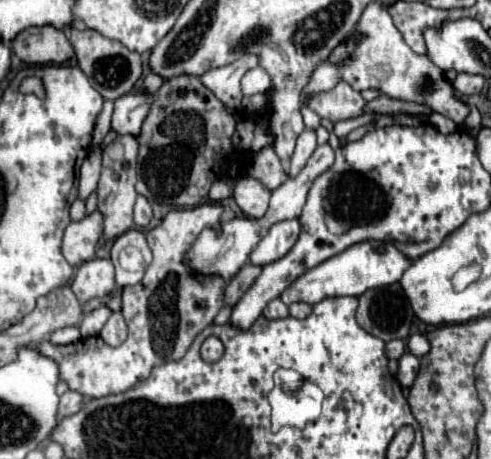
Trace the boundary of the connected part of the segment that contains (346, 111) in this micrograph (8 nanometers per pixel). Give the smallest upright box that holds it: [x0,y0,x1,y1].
[309,83,367,123]

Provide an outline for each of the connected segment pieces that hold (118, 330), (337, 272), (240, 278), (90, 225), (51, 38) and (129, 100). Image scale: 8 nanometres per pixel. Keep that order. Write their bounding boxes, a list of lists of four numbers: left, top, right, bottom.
[[101,313,127,347],[279,241,411,305],[223,265,261,305],[61,211,103,267],[11,25,75,65],[111,91,151,135]]

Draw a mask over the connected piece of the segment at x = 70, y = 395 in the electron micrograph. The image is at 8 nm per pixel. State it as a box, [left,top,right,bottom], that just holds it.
[57,391,83,419]

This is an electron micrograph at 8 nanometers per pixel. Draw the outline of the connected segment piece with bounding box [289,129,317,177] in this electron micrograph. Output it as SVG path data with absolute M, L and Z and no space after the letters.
M305 129L301 133L301 137L297 139L297 147L295 147L295 153L291 157L291 163L289 163L289 177L297 177L301 173L301 169L305 167L307 159L311 157L311 153L317 149L317 139L315 139L315 131L309 131Z

